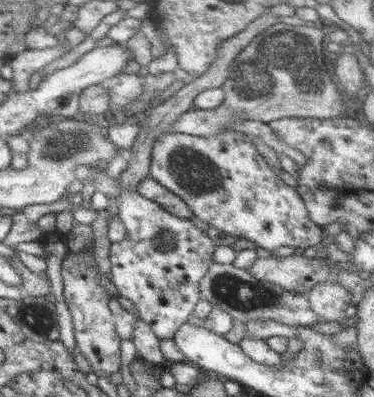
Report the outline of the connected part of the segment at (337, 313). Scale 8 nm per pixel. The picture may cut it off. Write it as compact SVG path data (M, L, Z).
M338 282L314 285L307 291L310 310L317 314L319 322L344 322L345 309L351 305L348 291Z

